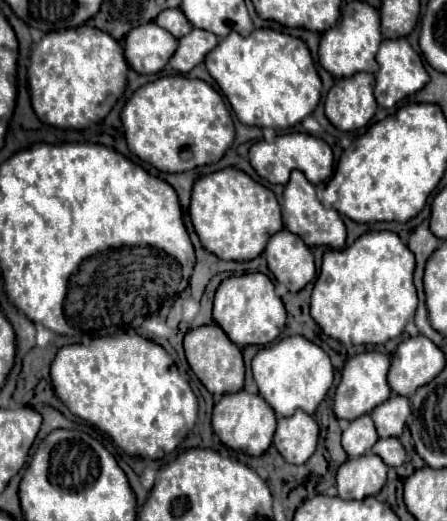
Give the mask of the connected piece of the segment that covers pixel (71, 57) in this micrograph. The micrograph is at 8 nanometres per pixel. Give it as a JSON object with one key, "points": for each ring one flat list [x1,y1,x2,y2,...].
{"points":[[81,25,75,29,65,29,57,33,45,35,39,43,33,45,31,65,29,65,29,89,31,103,37,117,59,129,85,129,93,121,103,121,107,113,113,109,117,99,123,95,127,87,127,71,129,65,123,55,123,47,105,31]]}

